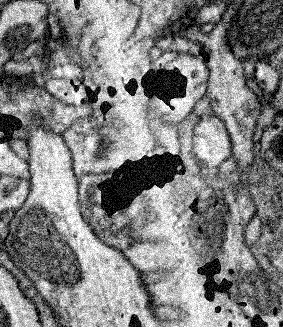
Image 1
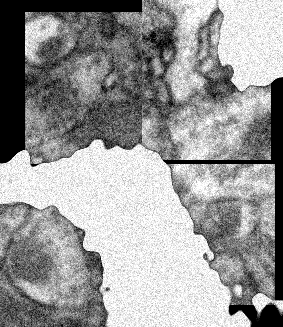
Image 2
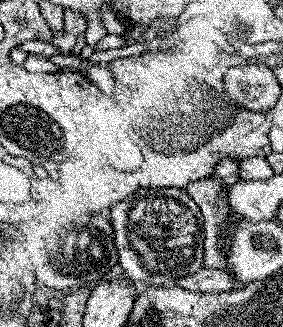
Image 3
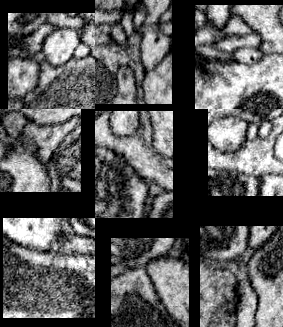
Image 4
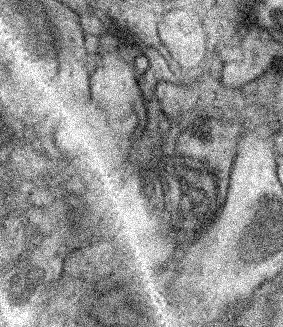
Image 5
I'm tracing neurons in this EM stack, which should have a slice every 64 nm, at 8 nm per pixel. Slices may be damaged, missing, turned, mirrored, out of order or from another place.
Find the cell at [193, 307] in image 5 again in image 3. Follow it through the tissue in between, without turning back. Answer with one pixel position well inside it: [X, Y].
[258, 249]

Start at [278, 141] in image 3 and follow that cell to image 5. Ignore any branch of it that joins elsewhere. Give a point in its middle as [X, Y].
[280, 139]

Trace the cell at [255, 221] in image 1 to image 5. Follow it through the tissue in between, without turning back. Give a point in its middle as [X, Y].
[42, 223]

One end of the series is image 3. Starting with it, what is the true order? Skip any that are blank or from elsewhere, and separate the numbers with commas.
3, 4, 2, 5, 1

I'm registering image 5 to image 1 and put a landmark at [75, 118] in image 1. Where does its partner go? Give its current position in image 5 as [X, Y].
[231, 103]

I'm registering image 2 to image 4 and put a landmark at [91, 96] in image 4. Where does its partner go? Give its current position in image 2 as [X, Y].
[120, 137]

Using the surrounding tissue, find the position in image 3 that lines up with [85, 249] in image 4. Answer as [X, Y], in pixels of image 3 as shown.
[186, 287]

